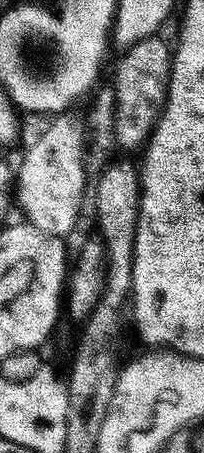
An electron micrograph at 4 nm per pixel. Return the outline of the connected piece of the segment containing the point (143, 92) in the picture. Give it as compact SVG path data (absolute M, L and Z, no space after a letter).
M161 37L144 39L127 48L114 71L112 86L115 89L115 139L119 148L134 151L145 148L166 105L166 91L170 87L172 47Z

